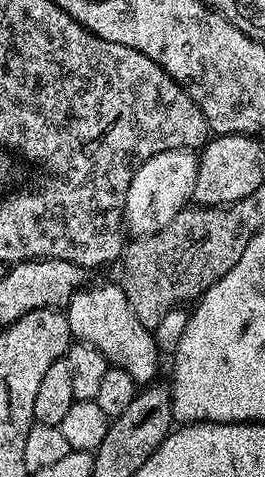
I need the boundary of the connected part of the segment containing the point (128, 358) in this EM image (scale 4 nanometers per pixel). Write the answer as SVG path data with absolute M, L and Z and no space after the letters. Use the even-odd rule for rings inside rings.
M87 284L64 306L64 312L71 338L96 347L113 368L128 371L139 387L145 387L157 378L154 376L158 373L158 341L155 334L136 319L136 311L132 311L121 284Z

